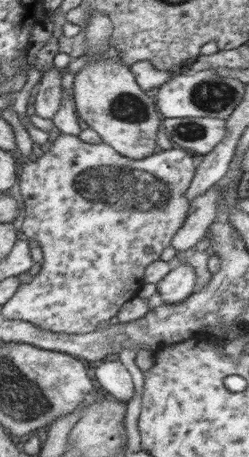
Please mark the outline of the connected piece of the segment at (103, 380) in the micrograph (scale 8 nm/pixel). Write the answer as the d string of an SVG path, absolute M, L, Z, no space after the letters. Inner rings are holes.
M117 355L107 356L101 365L91 370L97 389L119 401L131 401L135 395L135 385L125 365Z

